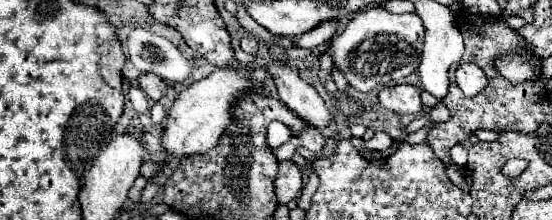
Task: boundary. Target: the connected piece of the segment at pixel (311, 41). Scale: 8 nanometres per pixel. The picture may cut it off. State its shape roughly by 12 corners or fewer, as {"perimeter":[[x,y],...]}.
{"perimeter":[[337,20],[319,24],[309,34],[297,36],[297,48],[315,48],[329,42]]}

